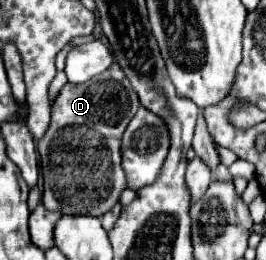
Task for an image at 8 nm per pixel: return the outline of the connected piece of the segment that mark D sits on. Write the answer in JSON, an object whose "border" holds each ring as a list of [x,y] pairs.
{"border":[[[116,62],[84,84],[66,84],[62,88],[52,106],[50,128],[36,144],[44,178],[42,204],[48,210],[98,218],[118,202],[126,184],[120,166],[120,138],[138,106],[138,96]]]}

